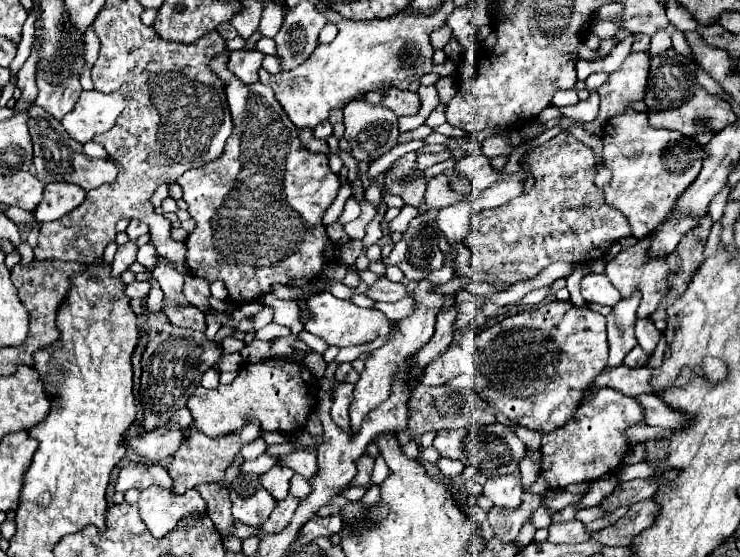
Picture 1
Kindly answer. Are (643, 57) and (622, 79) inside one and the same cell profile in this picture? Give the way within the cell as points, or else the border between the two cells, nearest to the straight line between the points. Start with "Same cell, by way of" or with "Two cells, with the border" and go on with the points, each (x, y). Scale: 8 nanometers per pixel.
Same cell, by way of (635, 70)

